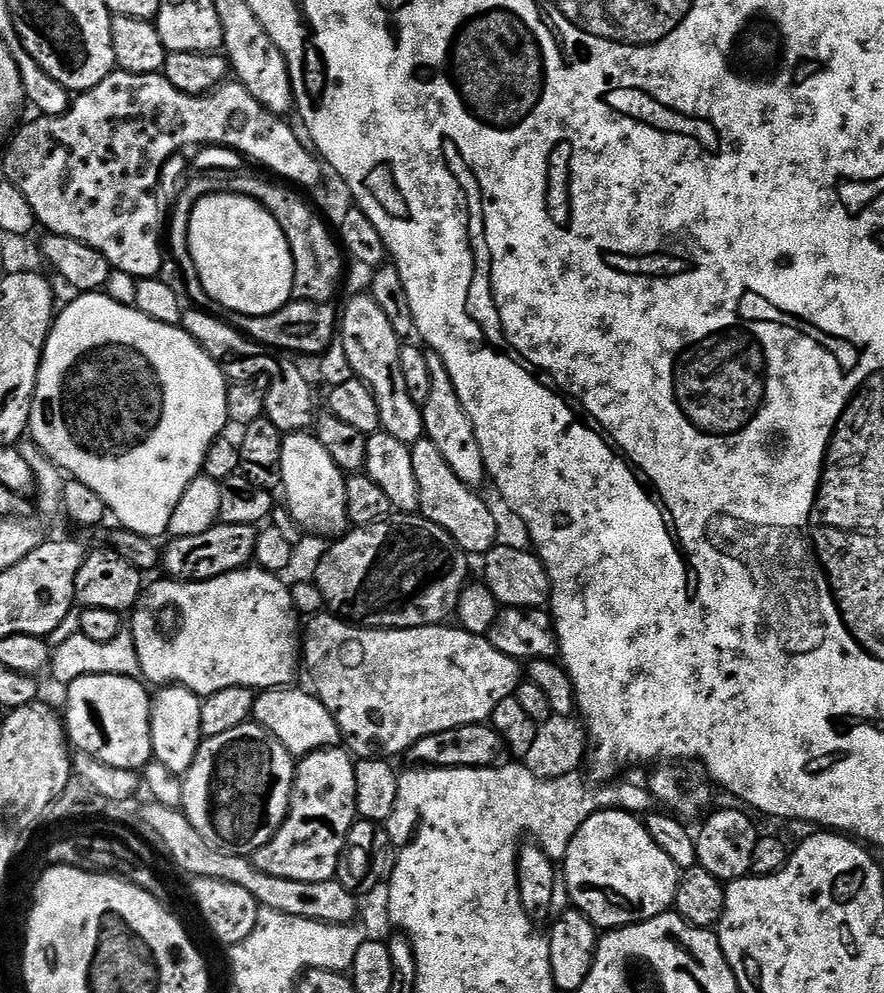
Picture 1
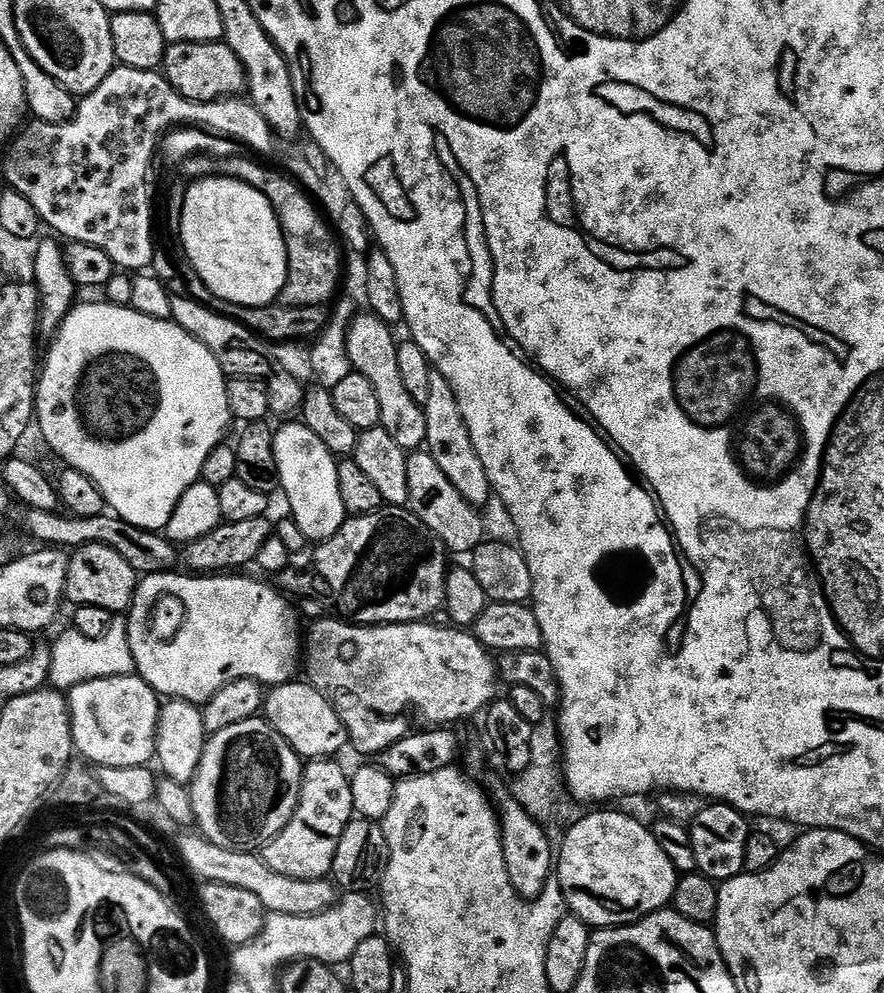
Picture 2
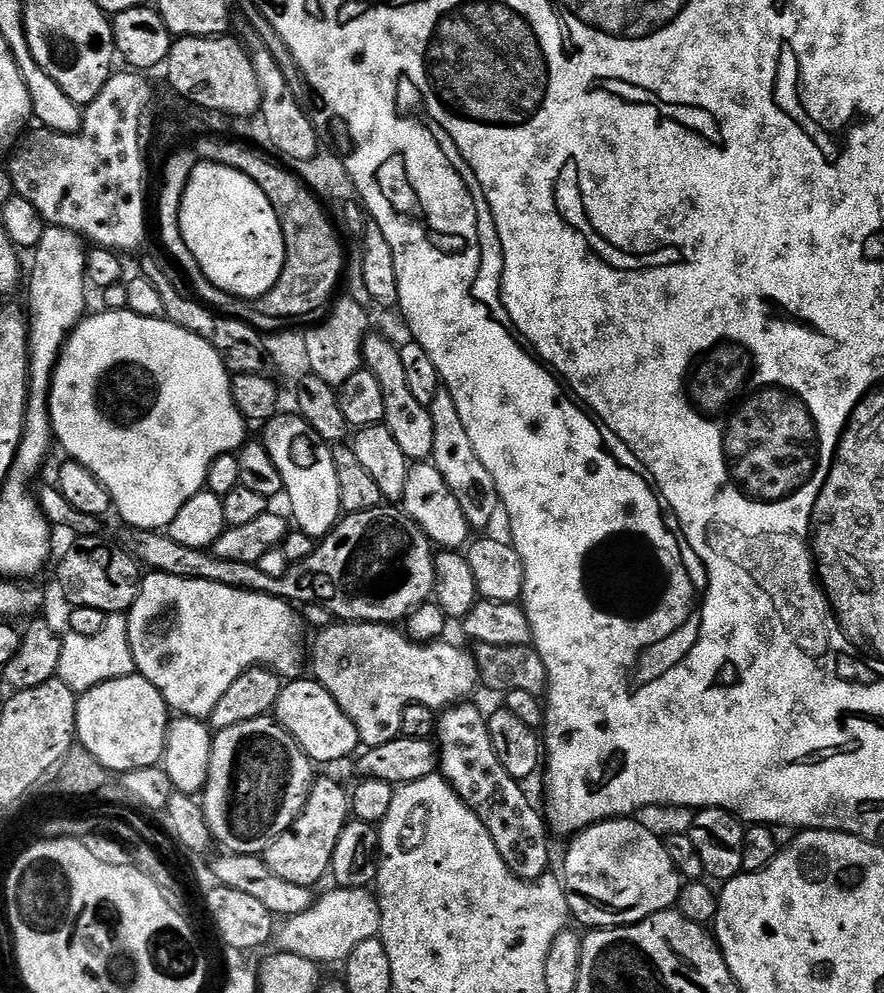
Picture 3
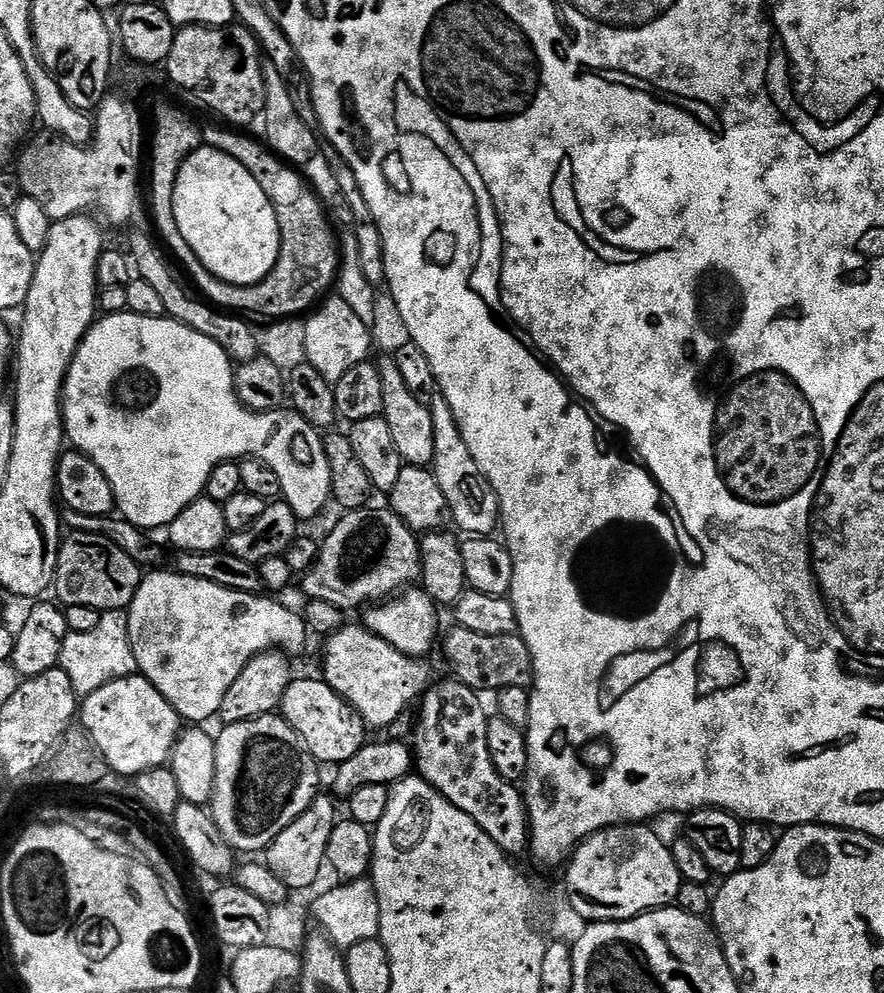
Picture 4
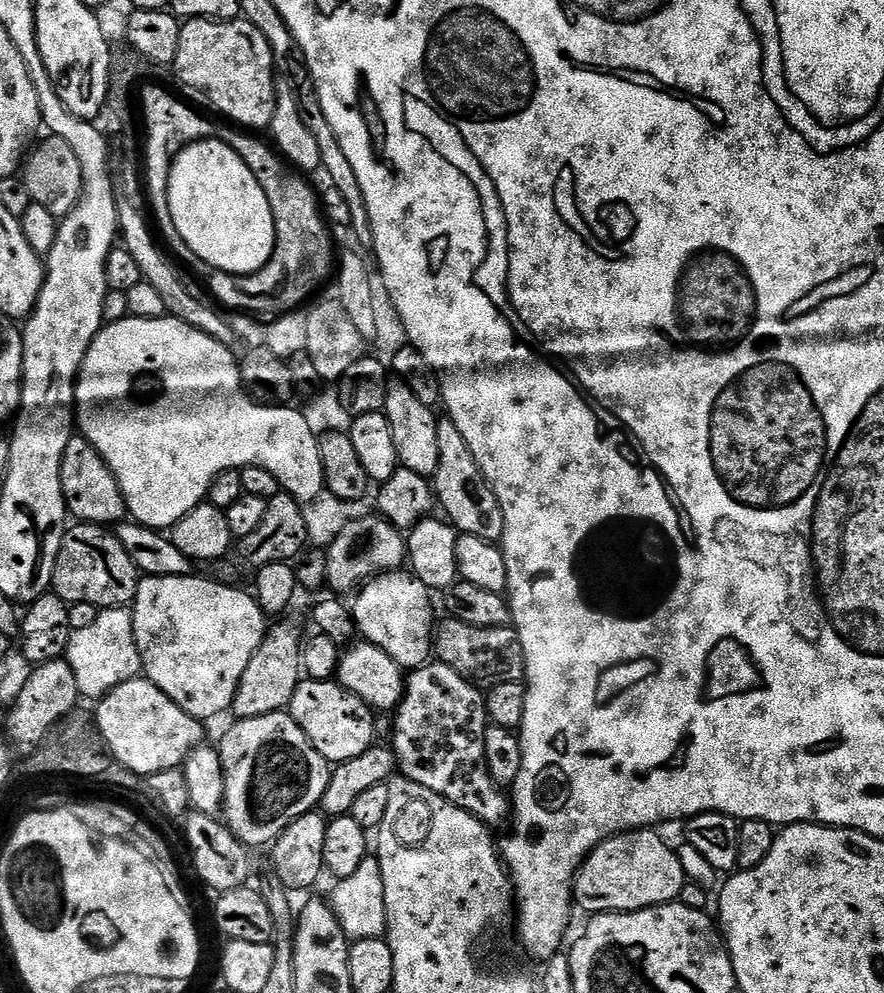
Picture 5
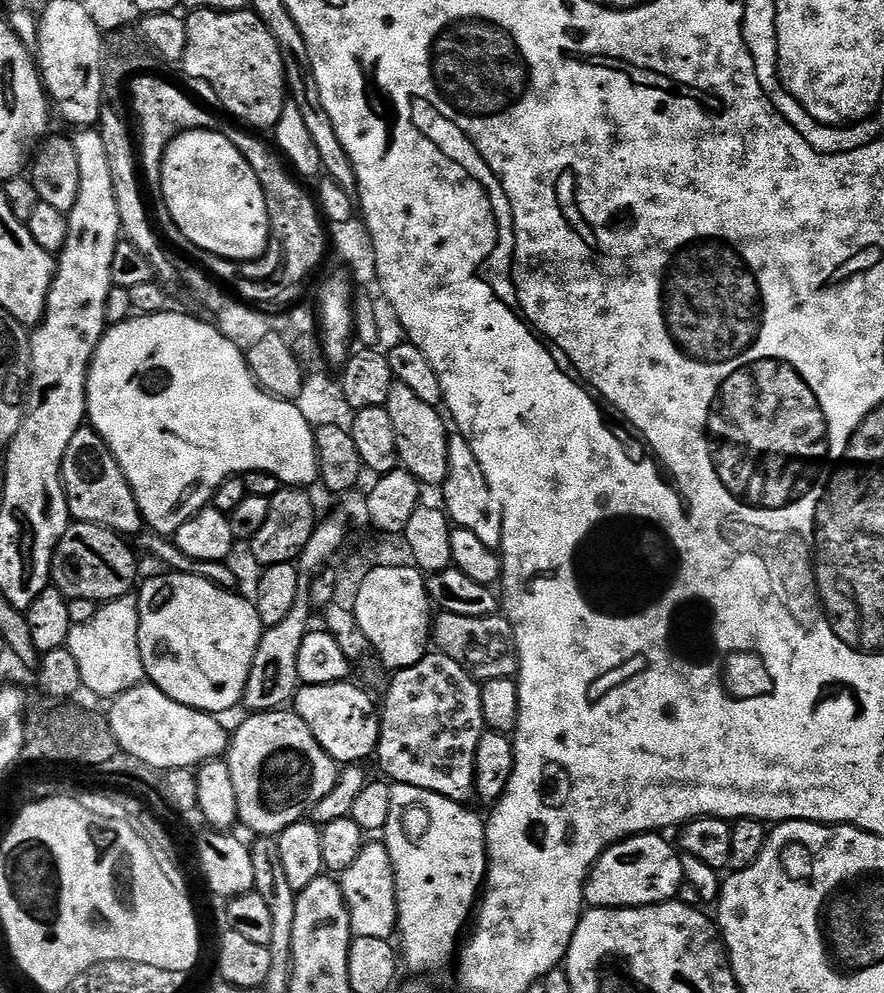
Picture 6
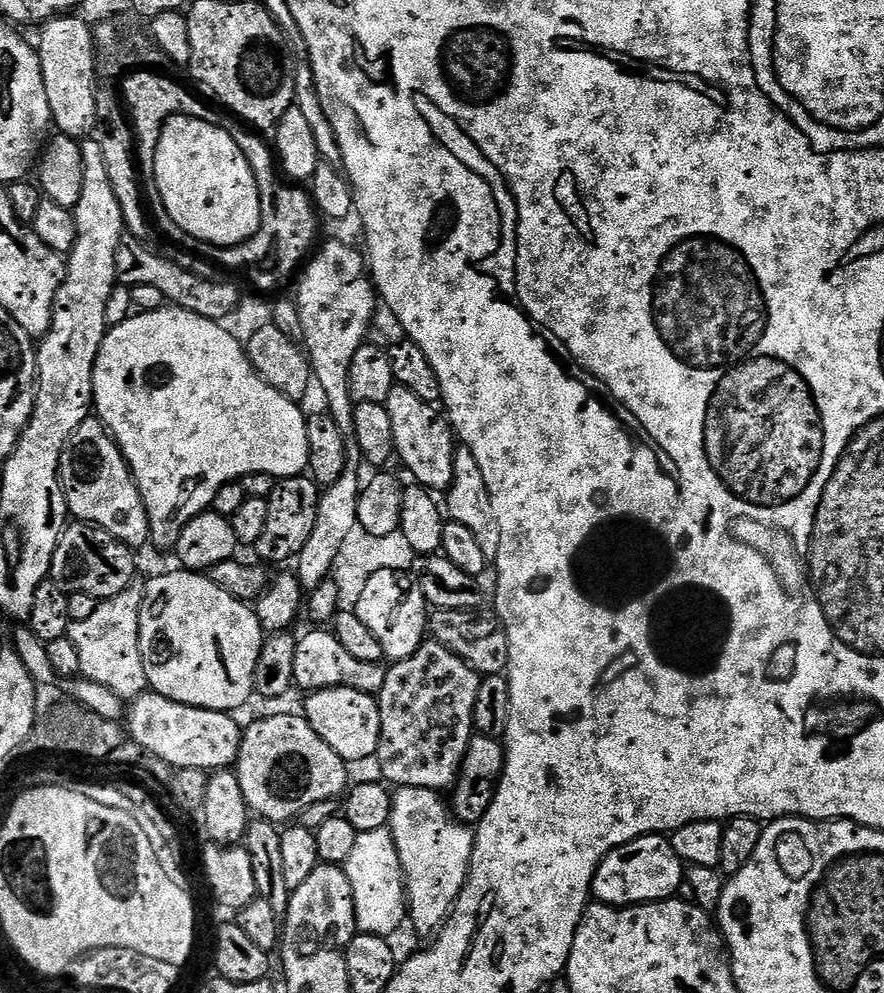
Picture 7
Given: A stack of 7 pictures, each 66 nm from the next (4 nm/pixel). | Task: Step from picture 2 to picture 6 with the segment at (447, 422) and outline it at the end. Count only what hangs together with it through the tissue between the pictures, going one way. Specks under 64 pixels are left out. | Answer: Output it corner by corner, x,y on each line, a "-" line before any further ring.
459,434
449,435
448,438
448,473
442,491
442,508
449,521
455,527
470,530
470,534
477,536
485,546
499,549
502,542
502,510
498,502
494,502
494,494
490,494
486,474
482,474
482,466
478,466
478,458
474,458
470,442
466,442
466,438

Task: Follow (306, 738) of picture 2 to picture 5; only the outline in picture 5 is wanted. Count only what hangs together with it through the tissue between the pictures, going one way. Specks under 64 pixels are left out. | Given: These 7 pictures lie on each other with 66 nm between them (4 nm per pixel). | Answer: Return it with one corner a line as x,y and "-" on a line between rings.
301,679
294,690
290,714
294,722
302,726
302,734
310,738
314,750
318,750
329,765
345,764
350,758
358,758
358,754
373,747
377,719
374,709
353,692
346,691
335,679

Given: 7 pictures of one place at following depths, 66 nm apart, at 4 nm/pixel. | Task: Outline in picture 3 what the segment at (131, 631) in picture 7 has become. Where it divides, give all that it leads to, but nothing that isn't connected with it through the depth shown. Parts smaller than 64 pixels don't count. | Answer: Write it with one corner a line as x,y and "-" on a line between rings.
112,614
105,619
102,630
93,636
83,636
69,631
61,639
61,657
58,658
56,676
77,693
86,692
96,684
136,672
134,654
130,650
128,617

